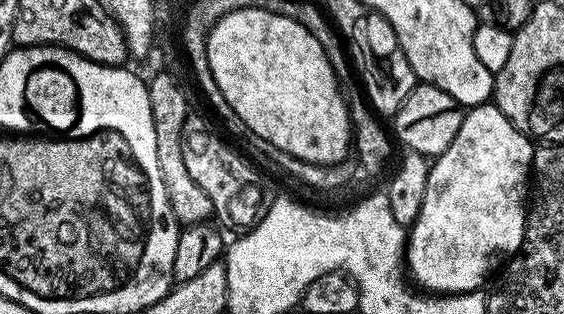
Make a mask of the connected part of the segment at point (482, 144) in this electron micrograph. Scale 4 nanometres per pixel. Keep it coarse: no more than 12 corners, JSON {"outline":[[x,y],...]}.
{"outline":[[474,105],[431,164],[405,268],[480,291],[527,229],[535,148]]}

